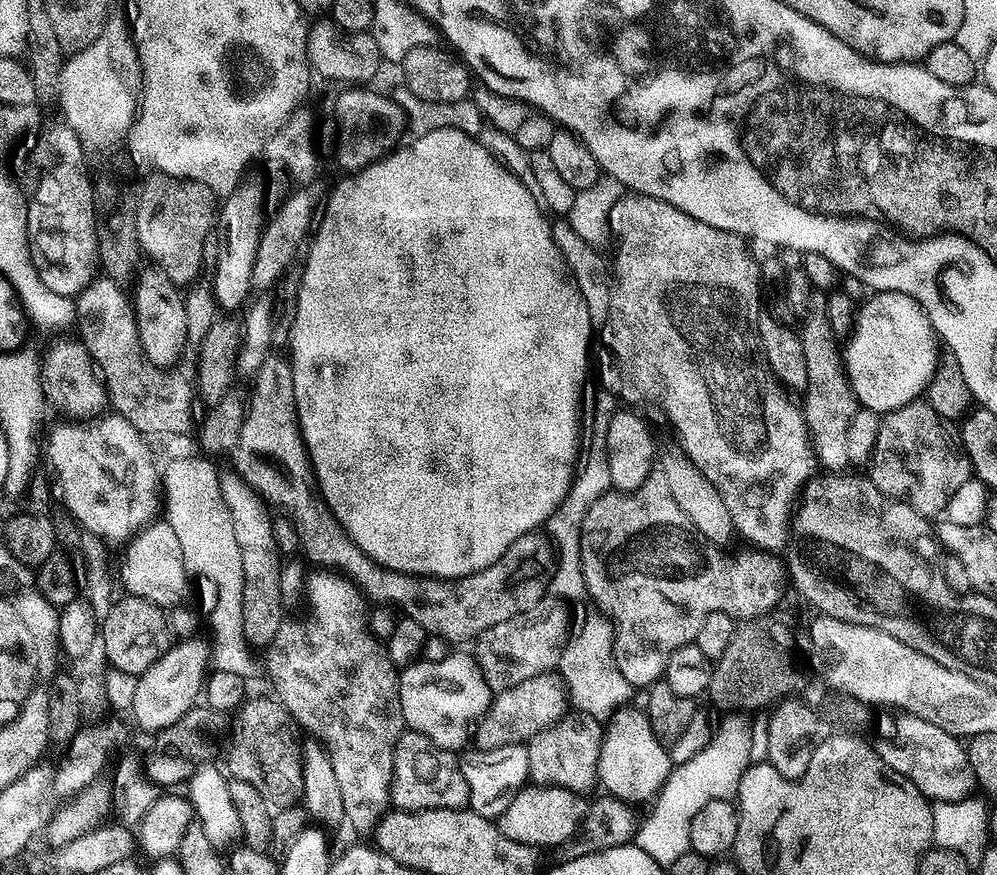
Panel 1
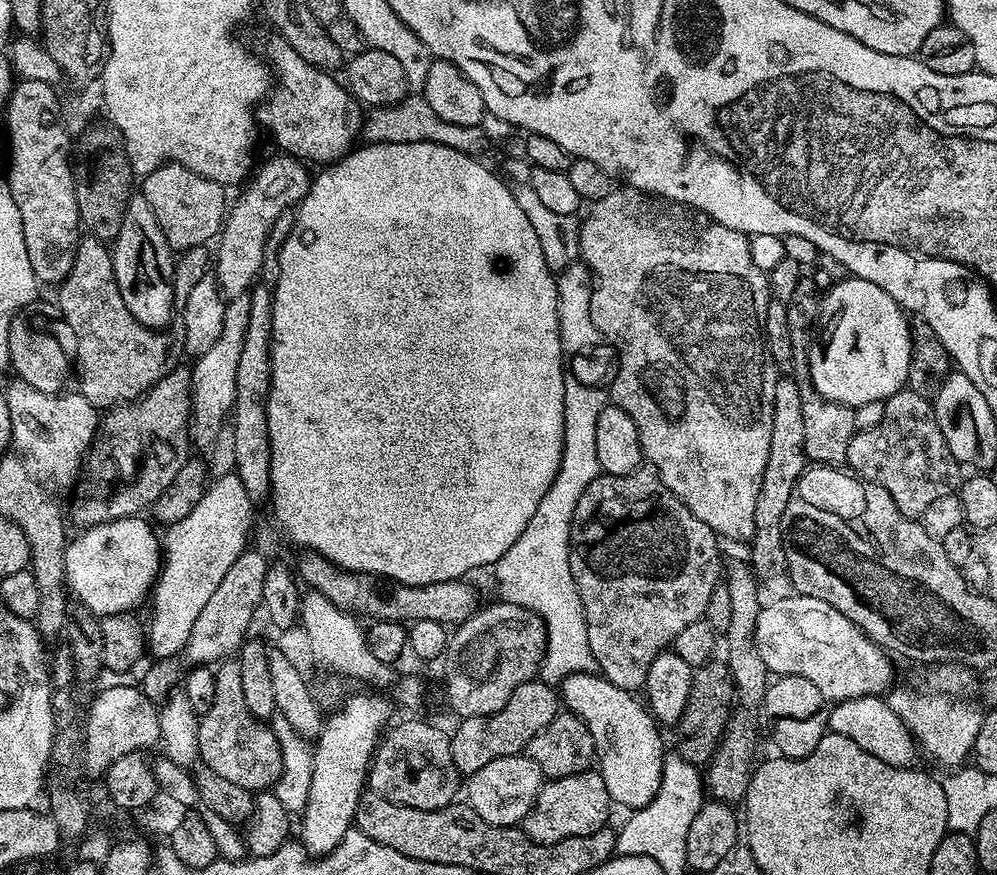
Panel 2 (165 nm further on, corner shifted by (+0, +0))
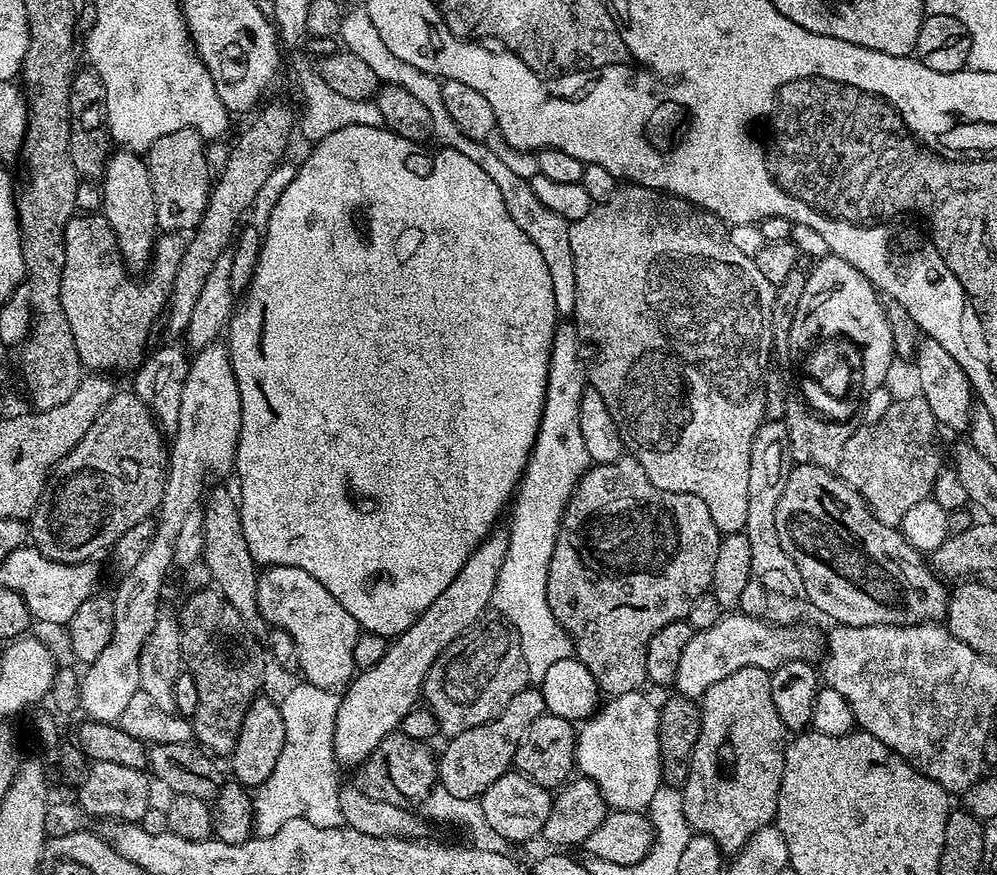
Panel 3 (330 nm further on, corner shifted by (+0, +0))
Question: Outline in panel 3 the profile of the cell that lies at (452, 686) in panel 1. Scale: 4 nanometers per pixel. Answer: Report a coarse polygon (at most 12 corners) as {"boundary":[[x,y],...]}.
{"boundary":[[259,573],[264,621],[294,638],[307,683],[340,690],[362,629],[318,578]]}

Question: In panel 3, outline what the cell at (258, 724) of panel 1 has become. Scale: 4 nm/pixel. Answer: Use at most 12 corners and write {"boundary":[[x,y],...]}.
{"boundary":[[215,587],[178,611],[195,743],[227,757],[266,652]]}

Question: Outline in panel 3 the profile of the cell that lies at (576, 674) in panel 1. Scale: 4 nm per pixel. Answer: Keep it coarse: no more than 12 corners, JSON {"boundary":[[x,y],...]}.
{"boundary":[[575,323],[552,334],[542,418],[492,595],[540,686],[574,652],[546,582],[592,464]]}

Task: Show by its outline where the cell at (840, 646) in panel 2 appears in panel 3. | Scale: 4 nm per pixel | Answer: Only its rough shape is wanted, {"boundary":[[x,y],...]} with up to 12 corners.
{"boundary":[[721,615],[693,632],[675,691],[699,698],[734,670],[819,661],[825,637]]}

